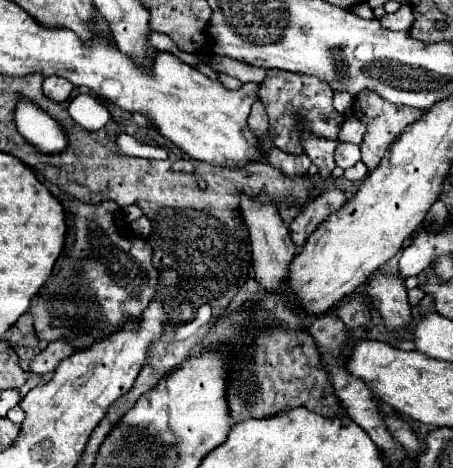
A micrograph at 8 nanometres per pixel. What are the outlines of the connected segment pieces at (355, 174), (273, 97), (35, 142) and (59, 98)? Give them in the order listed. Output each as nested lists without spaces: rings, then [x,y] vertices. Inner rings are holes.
[[[357,162],[349,170],[345,170],[345,178],[347,180],[363,180],[367,176],[367,172],[369,172],[369,168],[363,162]]]
[[[279,69],[270,70],[265,80],[261,82],[259,100],[263,102],[265,112],[269,116],[269,136],[273,144],[283,152],[303,154],[301,134],[305,126],[319,138],[337,140],[339,130],[345,122],[345,118],[333,108],[331,86],[314,76]]]
[[[29,98],[17,100],[15,126],[17,132],[25,140],[31,140],[31,146],[35,146],[43,154],[63,152],[67,148],[67,130],[63,130],[47,110],[35,106],[35,102]]]
[[[49,76],[49,78],[45,78],[45,82],[43,82],[43,92],[45,92],[51,100],[55,100],[55,102],[63,102],[63,100],[67,100],[67,98],[71,96],[73,84],[71,84],[69,80],[65,80],[65,78]]]

